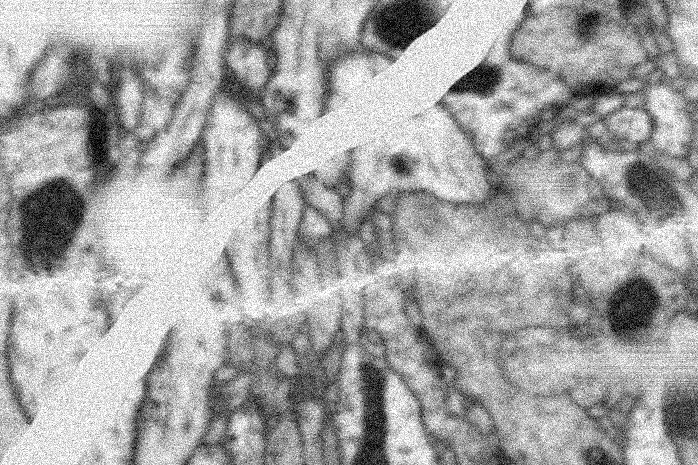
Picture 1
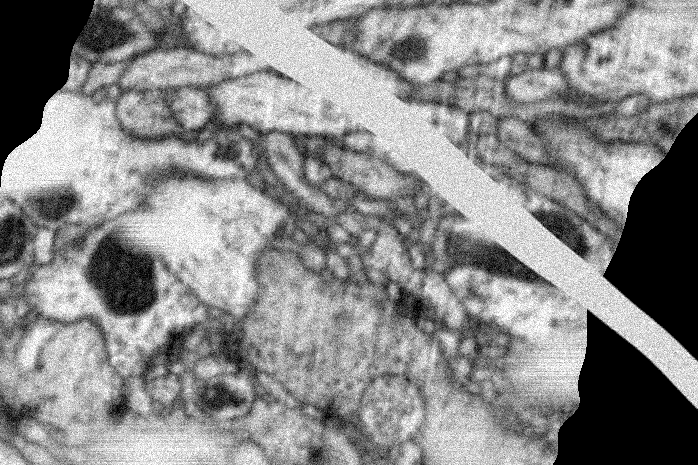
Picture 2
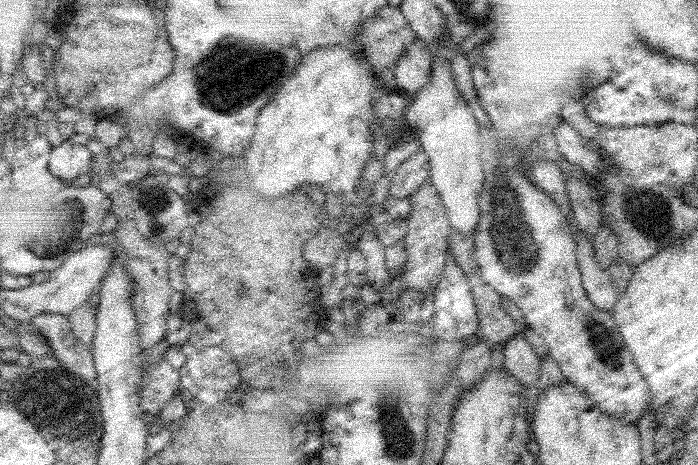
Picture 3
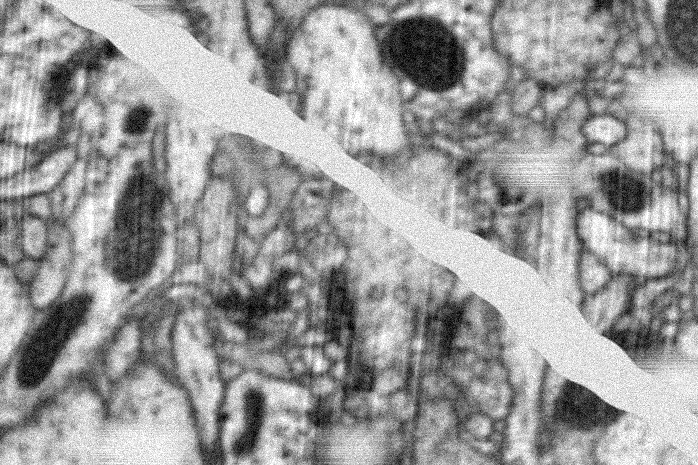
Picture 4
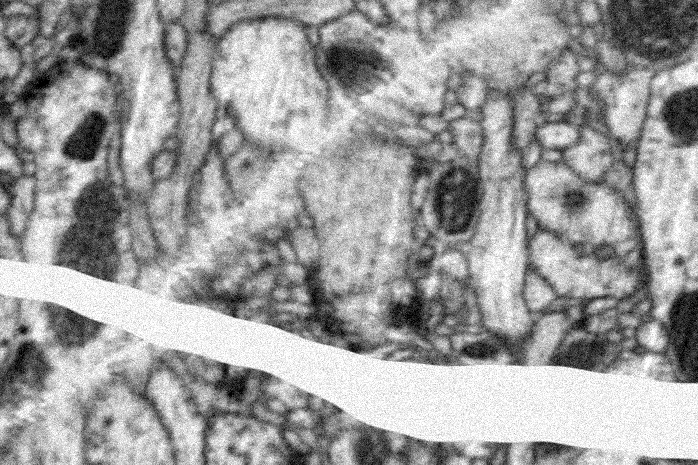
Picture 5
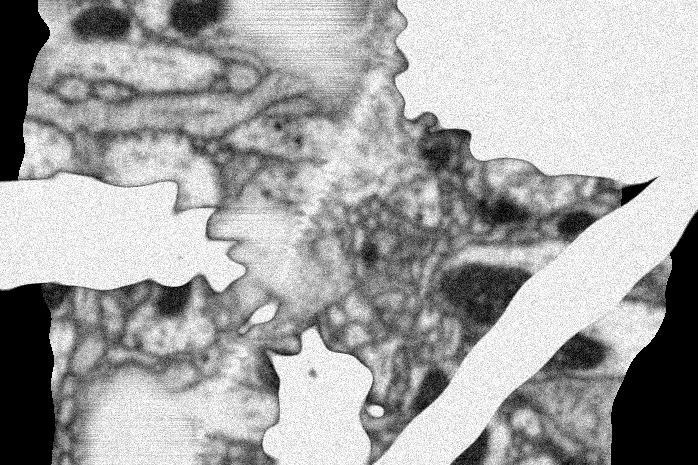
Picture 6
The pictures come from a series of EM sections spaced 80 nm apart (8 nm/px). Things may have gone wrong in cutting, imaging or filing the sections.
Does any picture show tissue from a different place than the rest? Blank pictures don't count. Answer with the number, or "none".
none

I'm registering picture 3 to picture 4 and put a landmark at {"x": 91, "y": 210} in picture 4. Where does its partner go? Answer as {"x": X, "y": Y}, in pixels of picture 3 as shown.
{"x": 550, "y": 199}

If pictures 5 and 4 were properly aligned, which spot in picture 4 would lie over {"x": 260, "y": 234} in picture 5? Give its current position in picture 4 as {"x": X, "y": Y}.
{"x": 287, "y": 245}

